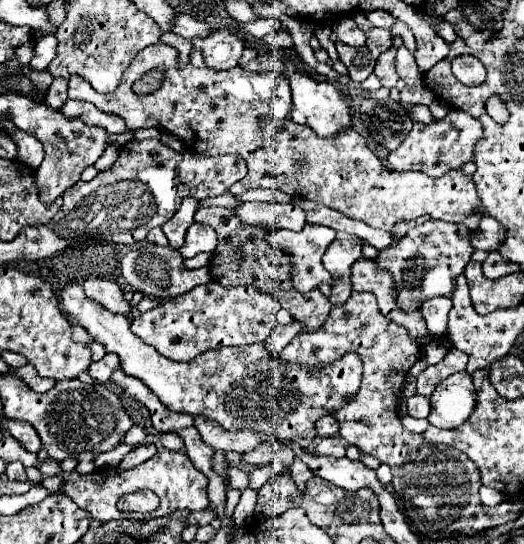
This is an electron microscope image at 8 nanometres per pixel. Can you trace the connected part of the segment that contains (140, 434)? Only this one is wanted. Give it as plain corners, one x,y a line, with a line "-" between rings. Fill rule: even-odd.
133,425
129,431
127,431
127,435
125,435
125,439
123,439
123,443
127,443
127,445
141,445
141,443
145,443
145,429
141,429
139,425

